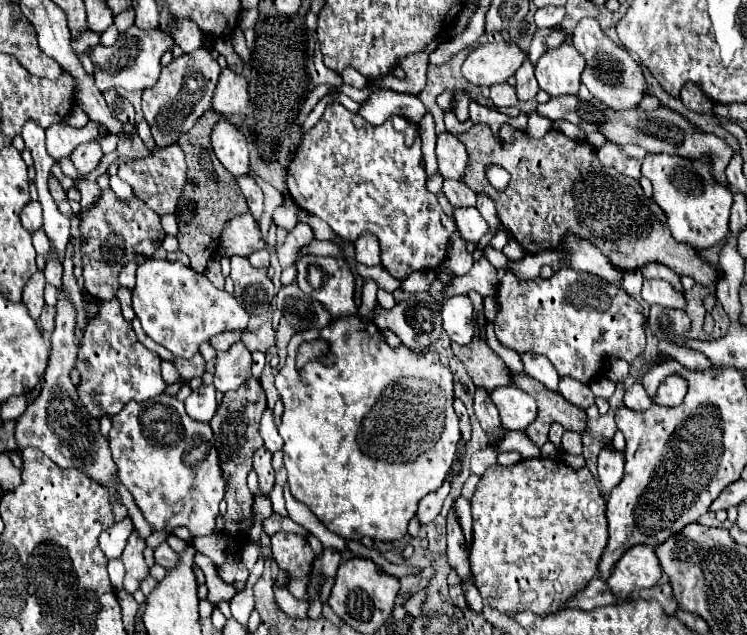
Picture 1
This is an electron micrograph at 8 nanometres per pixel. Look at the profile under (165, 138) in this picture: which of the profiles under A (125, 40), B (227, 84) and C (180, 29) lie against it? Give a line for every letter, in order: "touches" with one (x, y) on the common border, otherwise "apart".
A: touches (156, 81)
B: touches (214, 89)
C: touches (194, 50)

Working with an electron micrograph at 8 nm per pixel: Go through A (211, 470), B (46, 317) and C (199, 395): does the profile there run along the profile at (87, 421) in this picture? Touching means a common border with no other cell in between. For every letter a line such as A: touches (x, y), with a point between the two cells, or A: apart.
A: touches (112, 457)
B: touches (54, 322)
C: apart

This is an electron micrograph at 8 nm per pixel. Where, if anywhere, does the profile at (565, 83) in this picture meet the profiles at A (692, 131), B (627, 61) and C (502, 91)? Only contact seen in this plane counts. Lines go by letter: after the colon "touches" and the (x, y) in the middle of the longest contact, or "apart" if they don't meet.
A: touches (567, 94)
B: touches (582, 57)
C: apart

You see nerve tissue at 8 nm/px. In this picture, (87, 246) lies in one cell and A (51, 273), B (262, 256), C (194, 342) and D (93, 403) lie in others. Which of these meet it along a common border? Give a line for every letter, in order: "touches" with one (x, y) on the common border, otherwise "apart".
A: apart
B: apart
C: touches (145, 260)
D: touches (105, 299)

